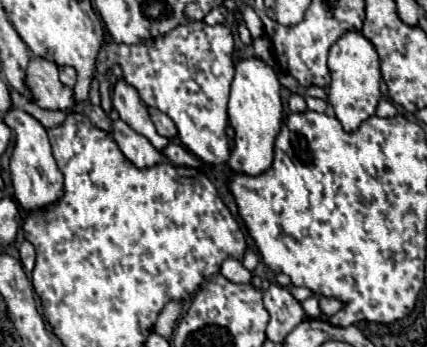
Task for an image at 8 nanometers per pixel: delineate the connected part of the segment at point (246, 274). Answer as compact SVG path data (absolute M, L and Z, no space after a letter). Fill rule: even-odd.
M227 258L221 266L221 274L231 280L231 282L249 282L251 280L251 272L235 258Z

